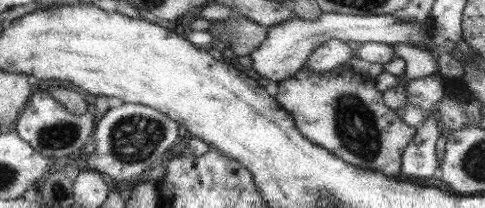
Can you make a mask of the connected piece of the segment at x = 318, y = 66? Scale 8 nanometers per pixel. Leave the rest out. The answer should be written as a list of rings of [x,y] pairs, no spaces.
[[[328,40],[323,42],[318,49],[308,58],[307,68],[314,72],[330,72],[333,68],[345,64],[356,56],[356,45],[342,40]]]

